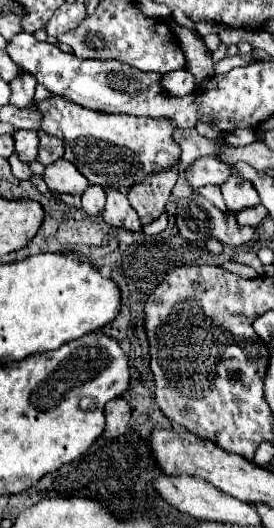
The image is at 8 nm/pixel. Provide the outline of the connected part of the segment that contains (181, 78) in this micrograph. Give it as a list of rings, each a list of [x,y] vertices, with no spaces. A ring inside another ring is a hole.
[[[186,69],[170,71],[160,77],[160,87],[168,97],[186,97],[194,91],[194,77]]]

